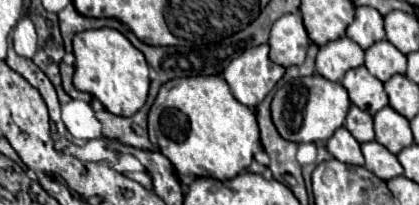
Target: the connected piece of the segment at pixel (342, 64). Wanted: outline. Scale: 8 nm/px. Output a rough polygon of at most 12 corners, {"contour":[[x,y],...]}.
{"contour":[[349,37],[319,47],[317,73],[329,81],[365,63]]}

